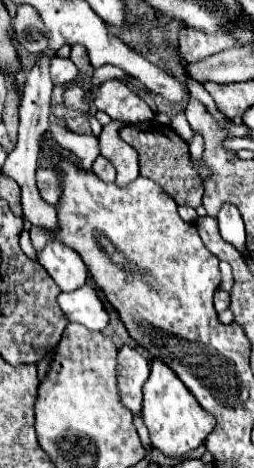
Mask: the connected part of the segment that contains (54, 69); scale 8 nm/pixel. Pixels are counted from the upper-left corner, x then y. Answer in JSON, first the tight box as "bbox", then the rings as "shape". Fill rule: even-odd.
{"bbox":[51,57,77,83],"shape":[[[53,57],[51,59],[51,79],[55,83],[69,83],[77,77],[77,69],[75,63],[71,59],[61,59],[61,57]]]}

